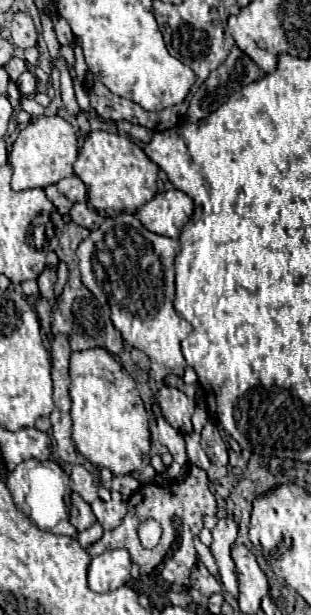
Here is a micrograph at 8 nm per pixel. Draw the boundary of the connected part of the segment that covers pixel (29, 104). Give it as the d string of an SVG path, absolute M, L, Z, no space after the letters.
M24 98L24 100L22 100L22 110L28 112L32 118L38 118L38 116L44 114L44 108L42 108L34 98Z

